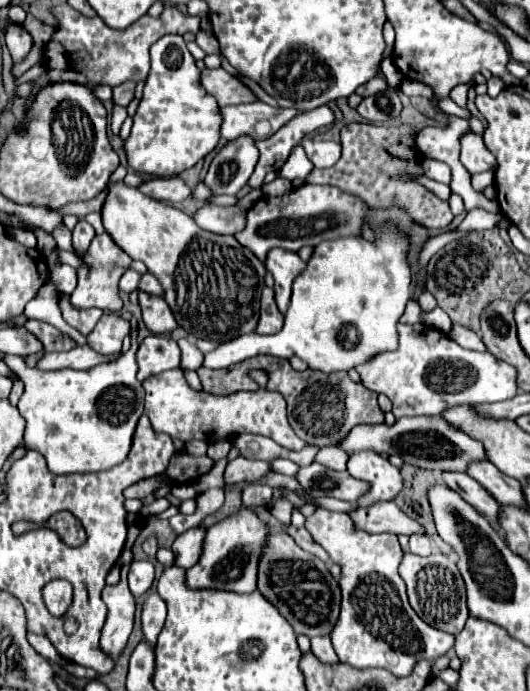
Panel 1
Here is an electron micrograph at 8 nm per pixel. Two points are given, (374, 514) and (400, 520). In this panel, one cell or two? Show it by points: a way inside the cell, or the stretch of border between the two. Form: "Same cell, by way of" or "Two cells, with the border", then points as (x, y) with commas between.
Same cell, by way of (387, 514)

